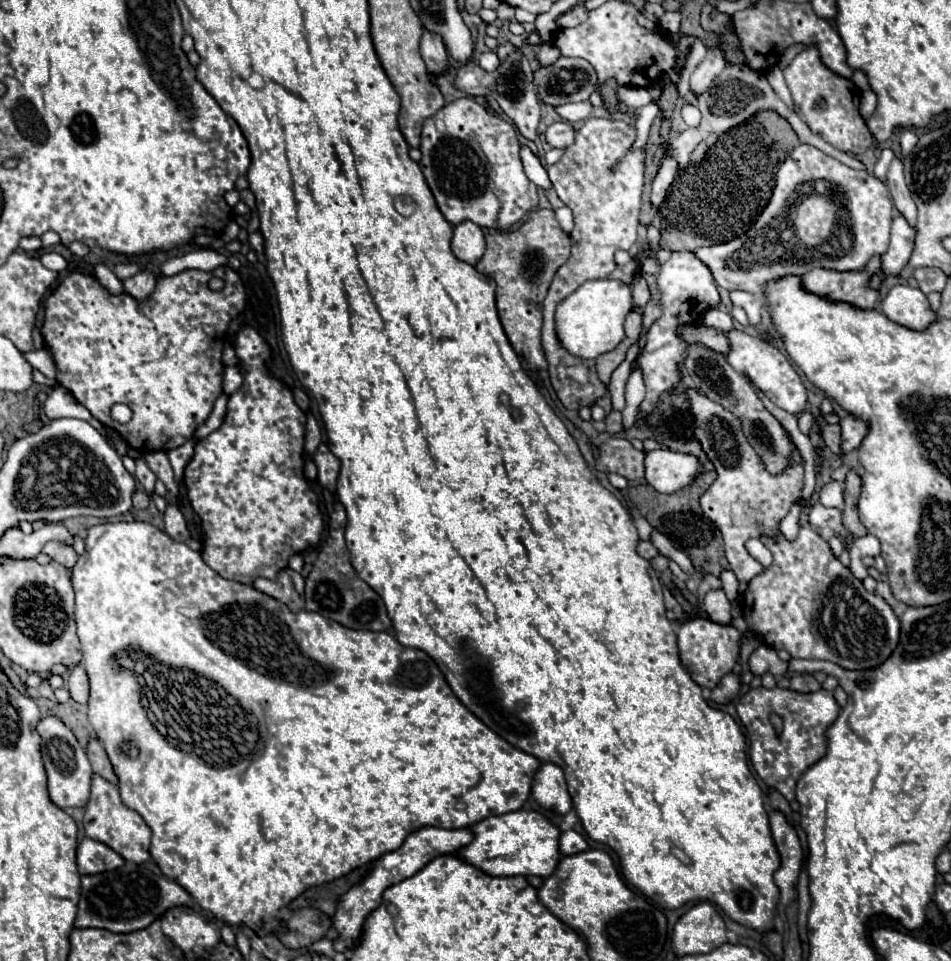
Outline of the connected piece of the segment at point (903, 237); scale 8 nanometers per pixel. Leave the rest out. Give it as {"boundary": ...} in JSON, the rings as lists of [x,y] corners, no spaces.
{"boundary":[[[895,217],[893,227],[891,227],[889,249],[881,255],[881,271],[879,271],[879,275],[873,273],[869,279],[871,289],[879,289],[885,277],[899,275],[899,271],[911,257],[913,239],[915,239],[915,229],[909,227],[909,223],[903,217]]]}

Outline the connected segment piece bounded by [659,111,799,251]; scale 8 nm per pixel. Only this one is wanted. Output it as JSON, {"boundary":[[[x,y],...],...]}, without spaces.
{"boundary":[[[759,111],[745,123],[721,135],[717,143],[711,145],[711,149],[705,155],[705,161],[699,167],[689,165],[677,173],[665,203],[659,207],[659,213],[667,223],[663,231],[661,247],[671,251],[695,251],[705,245],[727,243],[747,233],[771,197],[771,191],[773,191],[771,179],[773,179],[775,163],[779,165],[779,161],[783,161],[783,155],[795,149],[795,145],[799,145],[797,135],[789,127],[789,123],[783,117],[779,117],[775,111]]]}

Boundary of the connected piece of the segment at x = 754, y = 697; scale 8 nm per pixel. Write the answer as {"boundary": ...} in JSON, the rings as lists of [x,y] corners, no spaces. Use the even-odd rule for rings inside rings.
{"boundary":[[[757,687],[745,693],[737,703],[737,715],[751,733],[749,757],[757,775],[775,791],[779,791],[787,801],[795,801],[795,781],[799,775],[817,763],[825,755],[825,729],[837,719],[839,705],[833,691],[819,689],[815,693],[797,693],[793,689],[765,689]],[[771,713],[783,719],[783,731],[775,733],[771,723]]]}

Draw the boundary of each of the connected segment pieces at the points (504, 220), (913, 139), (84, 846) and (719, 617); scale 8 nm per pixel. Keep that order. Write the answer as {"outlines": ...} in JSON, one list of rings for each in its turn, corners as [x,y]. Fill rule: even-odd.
{"outlines":[[[[461,97],[445,105],[437,117],[443,119],[443,123],[451,129],[463,129],[469,135],[467,139],[457,139],[441,135],[435,129],[435,137],[421,137],[419,149],[423,157],[419,161],[419,167],[431,193],[435,195],[439,211],[451,225],[473,221],[479,227],[487,229],[509,229],[521,221],[525,213],[539,205],[537,185],[531,183],[523,171],[519,157],[521,143],[511,123],[479,105],[473,97]]],[[[905,129],[901,135],[901,157],[907,157],[917,143],[917,135],[911,129]]],[[[85,837],[77,847],[77,867],[81,875],[95,875],[103,871],[117,869],[125,863],[125,859],[113,851],[109,845]]],[[[721,589],[709,591],[705,595],[705,605],[703,607],[705,607],[711,621],[715,621],[719,625],[727,625],[731,621],[731,613],[729,613],[731,607],[729,607],[729,601],[727,601],[727,597]]]]}

